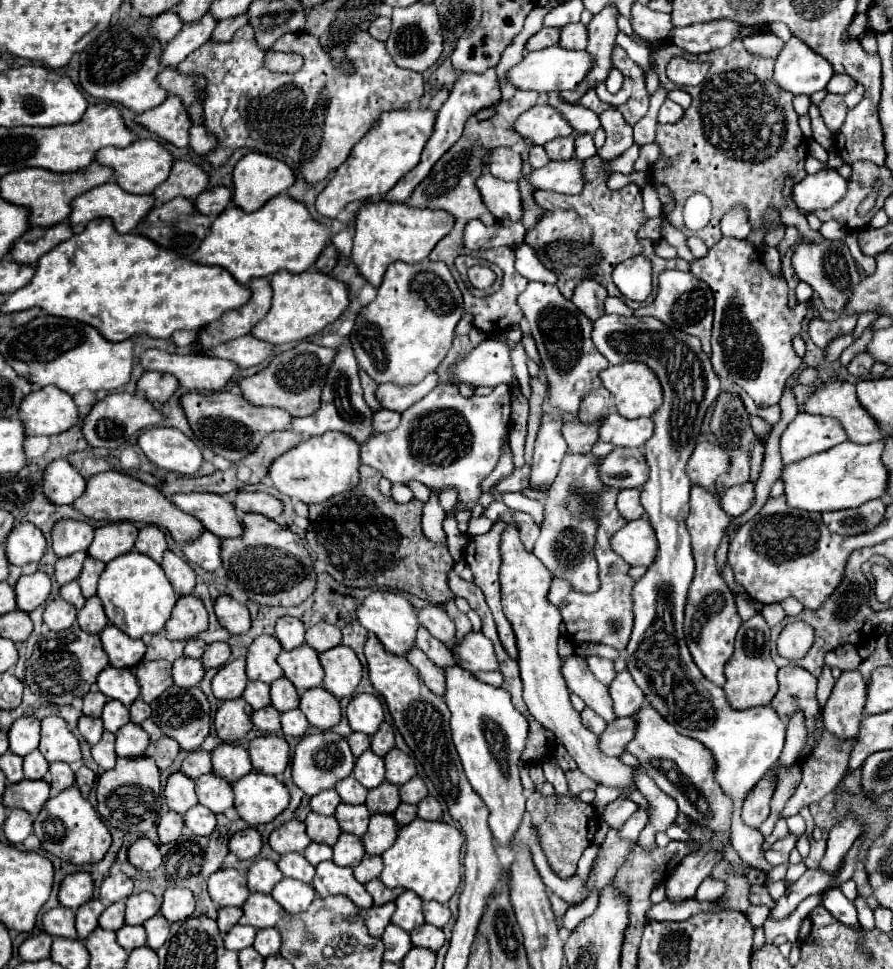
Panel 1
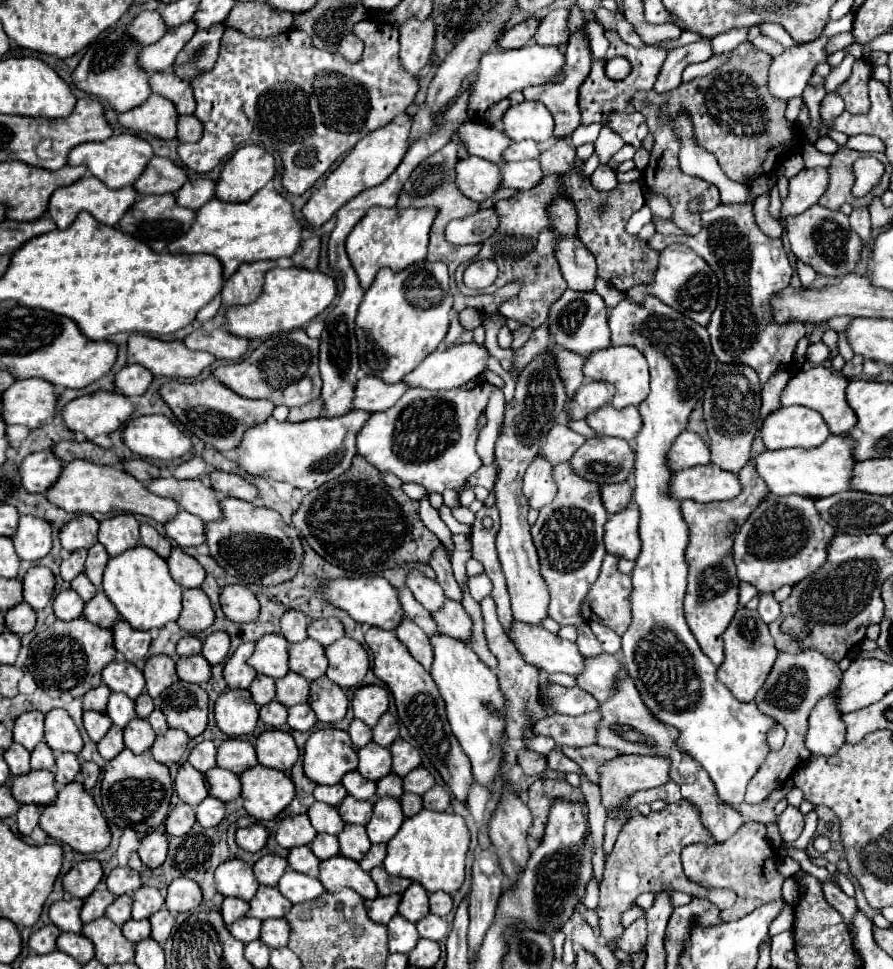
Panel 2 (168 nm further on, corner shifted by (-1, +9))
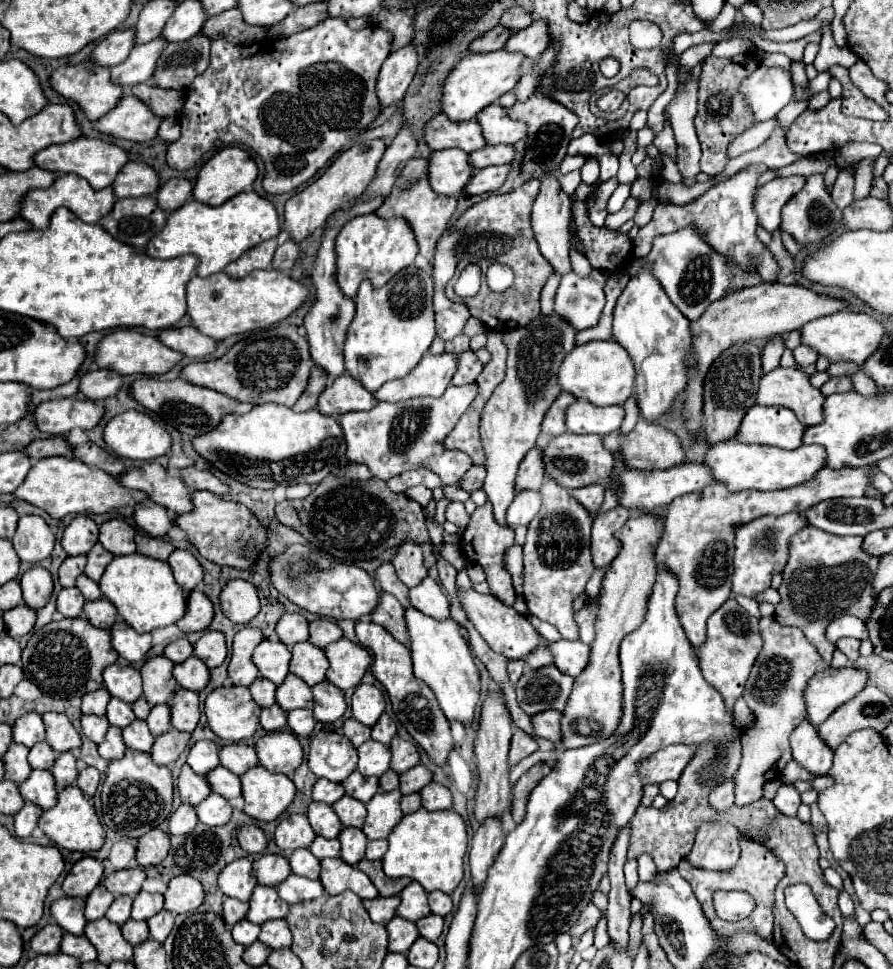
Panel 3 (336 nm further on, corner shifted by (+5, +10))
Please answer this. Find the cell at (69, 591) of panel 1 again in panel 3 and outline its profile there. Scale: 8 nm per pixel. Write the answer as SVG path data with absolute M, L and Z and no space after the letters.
M81 575L81 577L77 579L77 587L83 591L83 595L85 595L87 601L95 601L95 599L101 597L99 585L97 585L95 581L91 581L87 575Z

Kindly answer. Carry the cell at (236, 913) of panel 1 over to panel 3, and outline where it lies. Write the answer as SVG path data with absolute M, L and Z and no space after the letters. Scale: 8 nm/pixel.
M227 897L225 899L225 905L223 905L223 919L225 919L227 927L233 927L241 919L245 919L247 909L249 909L249 905L245 901L237 901L237 899Z

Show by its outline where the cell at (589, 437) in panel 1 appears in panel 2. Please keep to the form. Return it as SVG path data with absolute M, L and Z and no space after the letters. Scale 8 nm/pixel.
M557 422L551 432L547 434L547 442L543 446L543 456L549 458L555 464L563 462L563 460L569 460L579 446L585 444L585 436L573 432L567 424L561 424Z

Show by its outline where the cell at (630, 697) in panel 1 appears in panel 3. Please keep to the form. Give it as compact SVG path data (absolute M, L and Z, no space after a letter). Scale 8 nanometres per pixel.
M559 639L549 645L551 645L549 651L553 655L553 663L561 673L577 677L585 669L585 665L589 661L589 645L587 643Z

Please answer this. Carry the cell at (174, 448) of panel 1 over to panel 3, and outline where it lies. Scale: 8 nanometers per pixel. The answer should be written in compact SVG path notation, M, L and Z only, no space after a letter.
M135 409L109 419L103 429L103 441L123 459L149 461L169 453L171 449L169 433L147 413Z

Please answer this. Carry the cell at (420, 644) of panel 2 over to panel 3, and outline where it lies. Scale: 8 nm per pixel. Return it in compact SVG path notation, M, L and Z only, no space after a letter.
M381 591L377 611L373 611L373 615L369 615L369 619L377 625L383 625L397 641L401 641L403 645L409 647L409 635L407 635L407 627L405 627L405 613L403 613L401 603L393 595L387 595L385 591Z

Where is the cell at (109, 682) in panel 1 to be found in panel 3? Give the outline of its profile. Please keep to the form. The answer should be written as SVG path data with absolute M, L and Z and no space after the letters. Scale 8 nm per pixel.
M113 663L103 671L103 681L107 691L127 703L137 701L143 695L143 687L141 687L141 675L135 667L131 665L119 665Z

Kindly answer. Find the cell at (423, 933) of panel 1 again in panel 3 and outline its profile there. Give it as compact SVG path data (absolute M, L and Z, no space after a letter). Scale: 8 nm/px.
M431 913L431 915L423 917L423 919L419 919L415 925L417 925L421 937L425 937L425 939L429 939L429 941L437 941L437 937L439 937L441 931L443 931L443 917Z

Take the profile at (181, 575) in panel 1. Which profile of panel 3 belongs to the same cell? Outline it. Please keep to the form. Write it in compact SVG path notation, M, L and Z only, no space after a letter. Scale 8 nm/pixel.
M175 549L169 555L167 563L171 565L173 575L175 575L175 581L181 585L181 589L185 593L191 593L203 581L203 567L199 565L199 561L193 557L191 551Z

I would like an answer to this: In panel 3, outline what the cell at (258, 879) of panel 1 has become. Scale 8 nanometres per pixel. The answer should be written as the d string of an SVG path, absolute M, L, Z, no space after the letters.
M261 855L255 863L253 863L253 871L257 875L257 881L261 885L271 885L277 887L279 883L283 883L283 879L289 877L291 867L289 861L283 855Z

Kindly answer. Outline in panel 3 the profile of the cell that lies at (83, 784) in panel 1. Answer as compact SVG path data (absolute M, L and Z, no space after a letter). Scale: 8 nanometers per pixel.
M85 767L85 769L79 773L77 785L79 785L79 789L81 789L85 795L93 797L95 791L97 791L97 787L99 787L99 779L101 779L101 775L99 775L99 771L97 771L95 767Z

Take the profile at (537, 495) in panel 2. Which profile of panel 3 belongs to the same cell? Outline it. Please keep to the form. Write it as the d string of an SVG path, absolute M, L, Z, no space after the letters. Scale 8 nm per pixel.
M523 491L517 493L511 507L507 509L507 517L505 523L515 529L519 525L529 525L533 521L533 517L537 515L541 507L541 495L537 491Z

